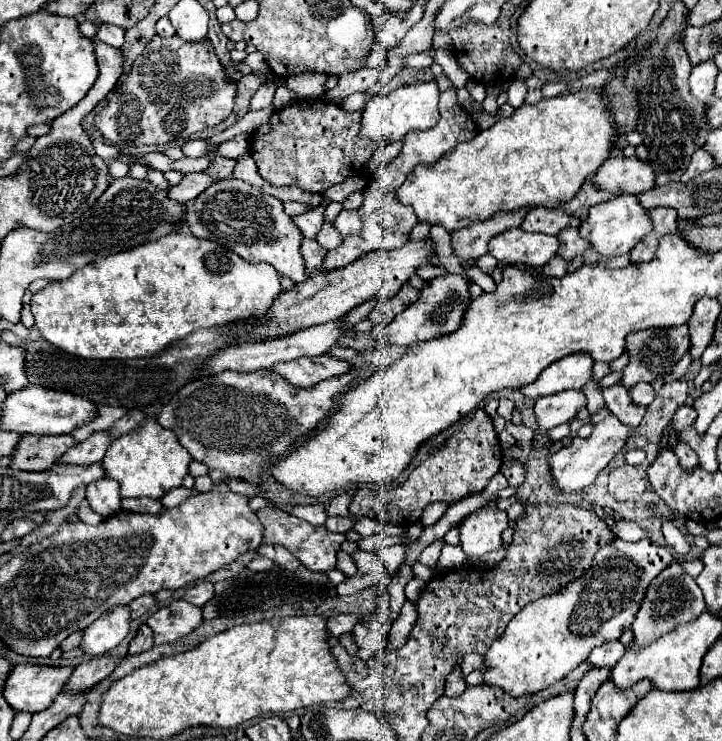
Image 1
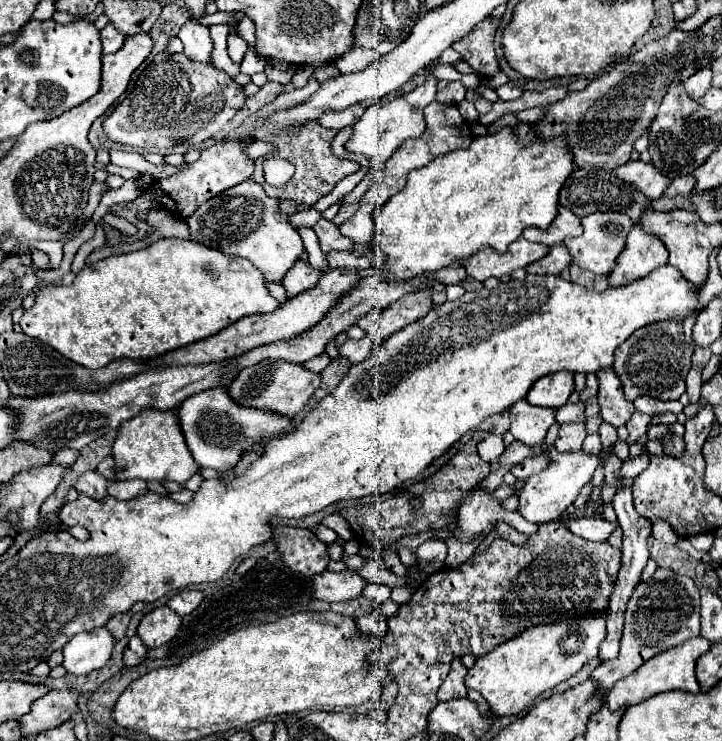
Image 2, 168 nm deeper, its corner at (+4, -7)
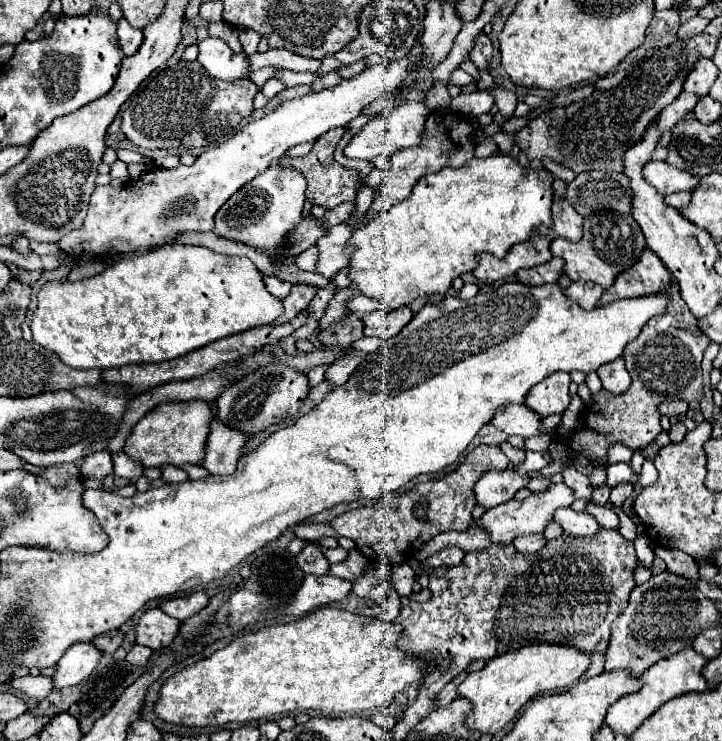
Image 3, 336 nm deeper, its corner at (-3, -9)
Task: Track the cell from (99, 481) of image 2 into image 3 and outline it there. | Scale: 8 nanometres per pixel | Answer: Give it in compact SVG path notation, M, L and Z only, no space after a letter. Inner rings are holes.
M94 452L90 456L86 456L82 460L82 468L80 468L84 478L96 478L102 480L104 476L108 476L112 472L112 456L110 452Z

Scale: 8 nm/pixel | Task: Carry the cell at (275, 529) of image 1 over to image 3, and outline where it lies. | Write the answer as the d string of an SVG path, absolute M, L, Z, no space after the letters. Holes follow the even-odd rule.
M308 544L298 556L298 568L306 574L314 574L314 576L322 576L328 572L330 562L326 560L326 556L320 552L318 544Z

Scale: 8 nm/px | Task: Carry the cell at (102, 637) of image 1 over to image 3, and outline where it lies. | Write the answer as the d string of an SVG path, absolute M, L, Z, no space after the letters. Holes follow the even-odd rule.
M80 642L70 646L62 660L58 660L56 672L52 676L52 688L64 688L80 684L84 678L88 678L94 668L98 666L100 652L90 642Z

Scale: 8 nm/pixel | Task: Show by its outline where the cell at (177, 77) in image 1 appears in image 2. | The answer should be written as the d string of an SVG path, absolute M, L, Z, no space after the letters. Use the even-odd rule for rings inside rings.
M159 52L137 78L127 98L105 118L103 132L113 142L137 150L173 148L177 144L197 146L213 138L243 106L245 98L243 86L235 84L223 70L191 62L183 54Z

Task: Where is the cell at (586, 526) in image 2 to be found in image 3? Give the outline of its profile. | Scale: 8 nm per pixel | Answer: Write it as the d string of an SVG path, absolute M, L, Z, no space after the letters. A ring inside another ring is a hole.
M572 508L556 510L552 520L558 522L566 534L572 534L572 536L586 536L586 534L590 536L600 530L598 522L592 516L588 516L586 512L574 512Z

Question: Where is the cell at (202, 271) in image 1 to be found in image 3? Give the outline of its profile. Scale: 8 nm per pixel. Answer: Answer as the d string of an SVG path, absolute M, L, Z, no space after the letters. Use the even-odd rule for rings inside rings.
M166 244L148 254L124 258L102 274L78 282L48 282L36 296L38 308L30 324L34 342L58 354L72 368L106 370L126 364L166 362L220 338L272 324L282 314L282 302L266 290L252 260L220 256L208 248L184 244Z

